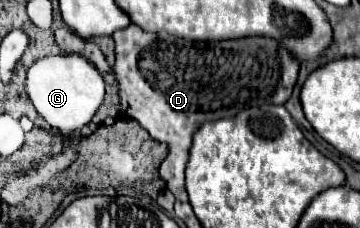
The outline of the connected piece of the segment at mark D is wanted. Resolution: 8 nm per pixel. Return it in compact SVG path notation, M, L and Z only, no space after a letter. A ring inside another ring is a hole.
M128 25L112 35L116 43L116 61L114 67L104 67L104 73L114 73L118 81L118 97L120 97L120 113L140 123L142 129L150 133L152 139L168 145L168 157L162 161L158 173L166 181L166 189L180 201L188 201L184 189L184 173L170 173L170 171L184 171L188 149L192 141L192 133L204 121L232 117L246 107L256 105L284 105L292 95L296 77L298 77L298 59L290 55L290 51L272 37L242 37L242 39L228 39L228 41L188 41L174 37L170 33L146 33L136 25Z

